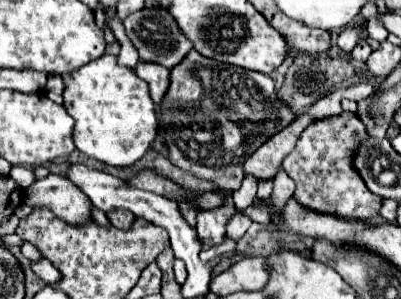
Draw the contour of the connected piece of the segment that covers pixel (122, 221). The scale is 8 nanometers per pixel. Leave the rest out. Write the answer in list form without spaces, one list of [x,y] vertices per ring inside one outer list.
[[[114,210],[114,214],[112,212],[108,214],[108,218],[120,230],[128,230],[134,224],[134,220],[136,220],[136,216],[130,214],[130,212],[126,212],[126,210]]]

